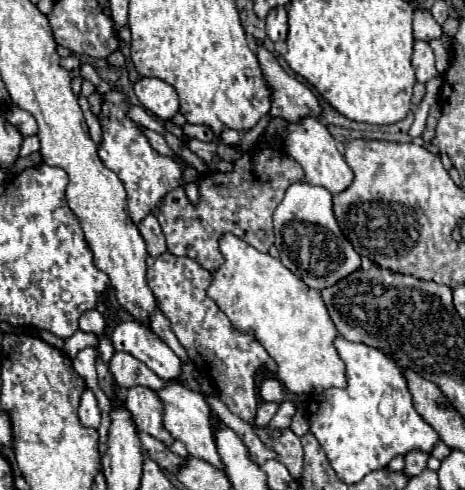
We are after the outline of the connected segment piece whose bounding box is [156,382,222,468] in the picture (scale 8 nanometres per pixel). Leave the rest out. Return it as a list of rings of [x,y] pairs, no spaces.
[[[168,384],[164,388],[160,388],[158,398],[164,404],[164,428],[174,436],[174,440],[180,440],[186,448],[188,454],[200,460],[210,462],[216,468],[222,468],[220,456],[216,452],[216,444],[214,444],[214,418],[212,418],[212,410],[206,404],[206,400],[202,398],[202,394],[192,392],[190,388],[182,386],[182,384]]]

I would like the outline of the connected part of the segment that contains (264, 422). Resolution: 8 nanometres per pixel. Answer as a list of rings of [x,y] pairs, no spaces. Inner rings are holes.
[[[268,402],[268,404],[260,404],[252,424],[254,424],[256,428],[264,428],[264,426],[268,426],[268,422],[272,420],[272,416],[274,416],[274,412],[276,412],[276,410],[278,410],[278,404],[274,404],[274,402]]]

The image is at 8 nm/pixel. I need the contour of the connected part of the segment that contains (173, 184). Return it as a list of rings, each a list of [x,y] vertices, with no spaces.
[[[112,88],[108,94],[104,94],[102,112],[98,114],[98,122],[102,126],[102,142],[98,144],[98,156],[104,166],[122,180],[128,196],[128,214],[134,224],[140,224],[150,212],[154,212],[164,194],[182,184],[182,168],[172,158],[160,156],[150,146],[148,138],[144,138],[144,132],[140,130],[140,124],[128,118],[128,110],[130,102],[122,90]]]

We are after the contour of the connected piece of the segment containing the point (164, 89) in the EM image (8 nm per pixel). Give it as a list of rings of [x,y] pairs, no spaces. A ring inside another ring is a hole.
[[[140,78],[134,84],[140,104],[158,120],[170,120],[178,112],[176,90],[158,78]]]

